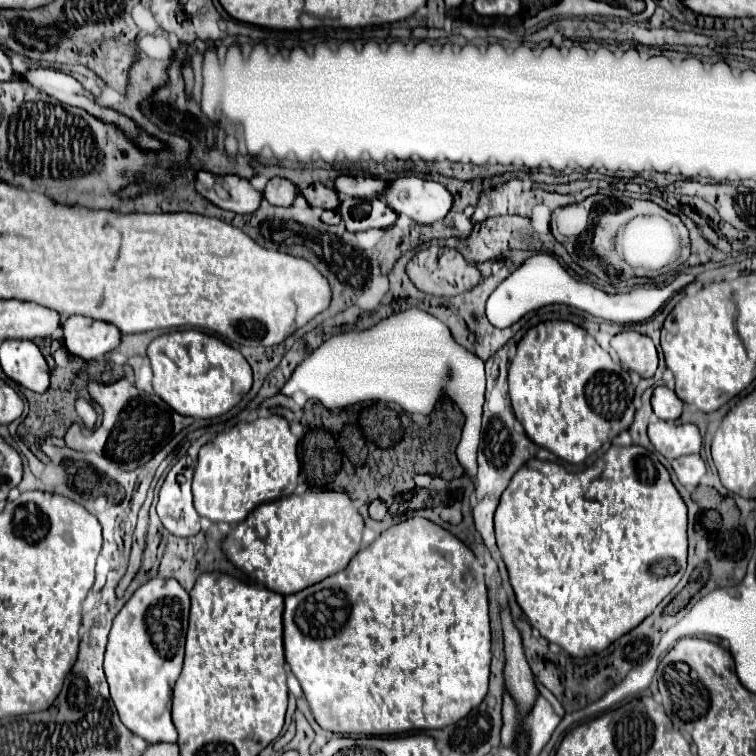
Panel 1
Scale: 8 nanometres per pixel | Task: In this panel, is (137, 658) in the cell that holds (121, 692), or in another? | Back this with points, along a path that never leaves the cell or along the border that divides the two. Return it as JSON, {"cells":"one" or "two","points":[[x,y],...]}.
{"cells":"one","points":[[125,676]]}

